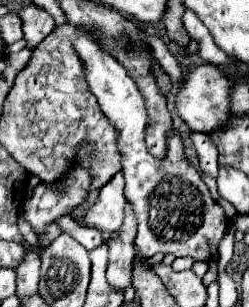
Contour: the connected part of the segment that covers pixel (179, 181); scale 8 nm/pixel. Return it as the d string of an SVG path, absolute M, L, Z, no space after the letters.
M78 37L76 51L80 59L84 59L86 79L96 95L102 113L114 123L120 131L118 147L124 153L122 157L122 173L126 177L126 199L132 205L138 223L136 247L146 251L148 255L170 253L174 257L192 257L194 261L206 261L208 265L218 259L218 243L228 231L228 217L224 209L210 197L208 187L200 179L200 173L192 167L186 151L182 135L172 129L166 137L168 151L162 159L152 157L146 147L148 111L144 105L144 97L126 69L110 55L104 53L92 39Z

